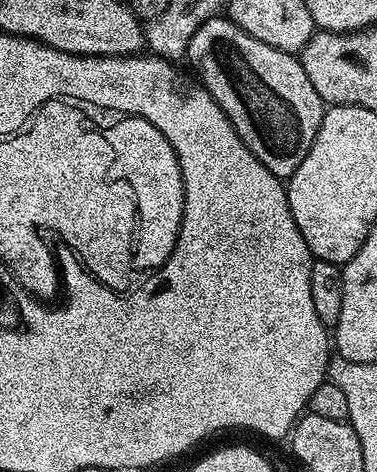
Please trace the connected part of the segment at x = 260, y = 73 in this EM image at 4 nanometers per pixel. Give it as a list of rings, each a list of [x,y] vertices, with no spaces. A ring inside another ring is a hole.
[[[215,16],[208,19],[200,28],[196,28],[196,36],[188,44],[185,61],[195,70],[197,81],[220,104],[226,119],[236,128],[240,140],[272,172],[277,178],[288,180],[300,168],[300,160],[308,156],[308,148],[316,140],[316,132],[322,123],[324,103],[321,96],[312,88],[312,80],[308,80],[308,72],[304,72],[301,61],[295,55],[284,52],[280,48],[272,48],[252,36],[248,36],[240,27],[231,22],[229,17]]]

